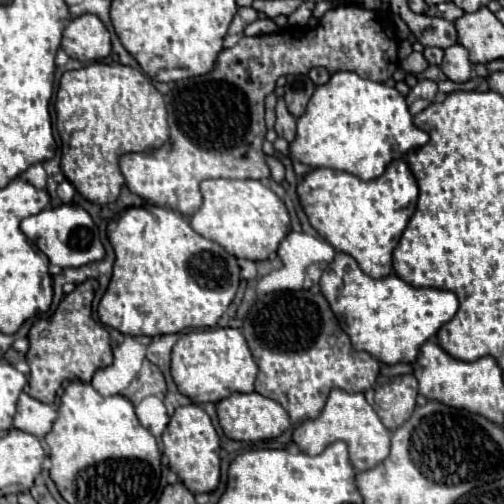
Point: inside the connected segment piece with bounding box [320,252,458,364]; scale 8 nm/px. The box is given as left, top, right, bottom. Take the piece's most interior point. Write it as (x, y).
(388, 318)

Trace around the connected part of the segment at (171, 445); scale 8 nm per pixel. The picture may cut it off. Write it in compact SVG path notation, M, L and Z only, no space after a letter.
M196 404L190 406L180 406L164 434L162 434L162 446L164 446L164 454L170 460L170 470L174 474L178 474L178 478L182 480L182 484L192 492L192 494L200 494L200 492L212 492L218 486L220 480L220 438L212 426L210 416Z

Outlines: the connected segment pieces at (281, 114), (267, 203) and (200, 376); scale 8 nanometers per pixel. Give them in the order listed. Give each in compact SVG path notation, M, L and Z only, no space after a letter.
M278 98L278 104L276 104L276 126L274 126L274 130L280 138L286 138L288 142L292 142L296 136L296 118L288 112L284 98Z
M218 178L218 180L204 180L200 184L200 192L202 192L204 202L202 202L200 210L192 214L192 220L190 220L190 226L198 234L220 244L228 254L234 254L236 258L248 258L248 260L258 262L258 260L270 260L276 256L278 244L290 232L290 216L288 216L284 202L268 186L264 186L260 180Z
M208 328L182 334L172 348L172 378L182 394L194 402L220 402L234 392L252 392L258 366L236 328Z

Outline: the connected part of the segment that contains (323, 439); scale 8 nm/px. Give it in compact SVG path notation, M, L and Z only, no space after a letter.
M340 388L330 390L326 406L318 418L304 420L302 424L298 424L294 428L292 440L304 454L312 454L312 456L320 454L332 442L342 440L348 444L350 462L352 462L356 472L364 472L364 470L374 468L390 452L390 432L384 428L378 414L374 412L374 408L366 402L364 394L362 392L350 394L350 392L344 392Z

